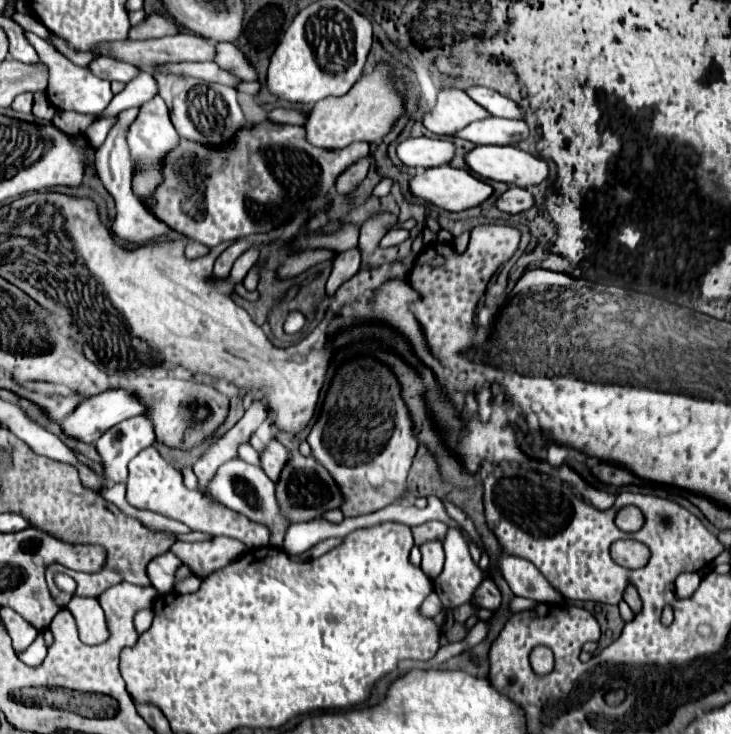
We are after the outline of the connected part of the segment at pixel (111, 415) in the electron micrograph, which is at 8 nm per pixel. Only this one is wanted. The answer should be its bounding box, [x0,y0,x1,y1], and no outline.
[61,388,147,442]

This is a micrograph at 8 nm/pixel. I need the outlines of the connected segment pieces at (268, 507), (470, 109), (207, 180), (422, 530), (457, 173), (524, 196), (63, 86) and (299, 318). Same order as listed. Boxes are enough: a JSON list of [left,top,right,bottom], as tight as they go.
[[205,456,289,547],[423,86,489,134],[153,122,369,248],[413,520,447,546],[409,166,493,212],[495,188,533,214],[25,32,113,120],[285,312,305,334]]

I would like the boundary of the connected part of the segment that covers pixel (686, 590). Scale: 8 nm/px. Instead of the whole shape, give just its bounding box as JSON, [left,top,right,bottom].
[675,572,701,598]

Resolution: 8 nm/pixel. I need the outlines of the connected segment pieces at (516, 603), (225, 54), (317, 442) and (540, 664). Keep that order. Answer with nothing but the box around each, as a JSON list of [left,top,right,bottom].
[[509,596,538,614],[215,42,257,80],[307,358,419,516],[531,646,553,674]]

